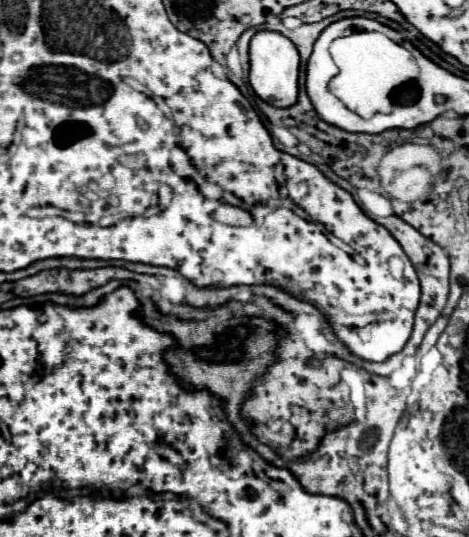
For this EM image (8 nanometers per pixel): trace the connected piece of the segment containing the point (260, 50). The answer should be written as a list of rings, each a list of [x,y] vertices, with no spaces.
[[[260,30],[250,40],[250,84],[254,92],[276,108],[288,108],[298,96],[298,50],[280,32]]]

